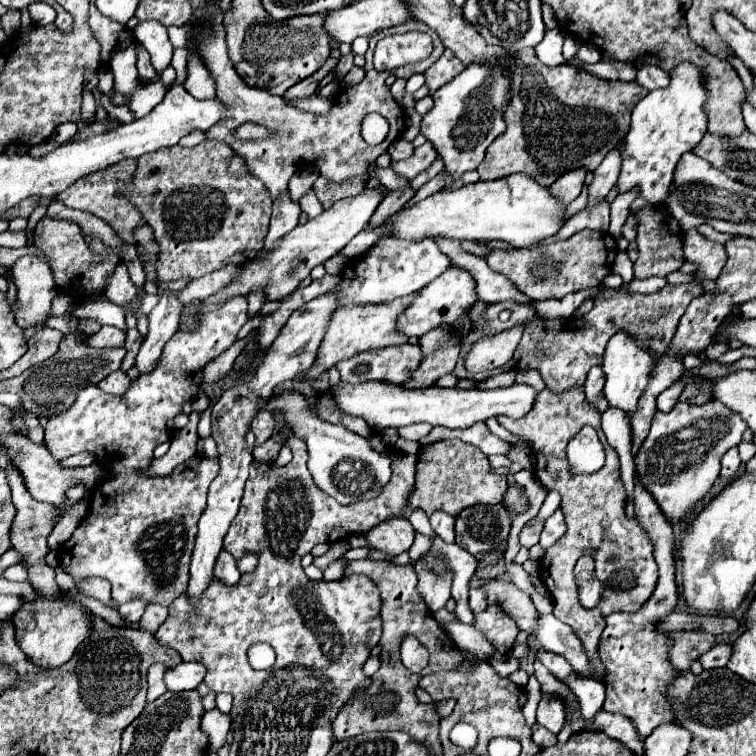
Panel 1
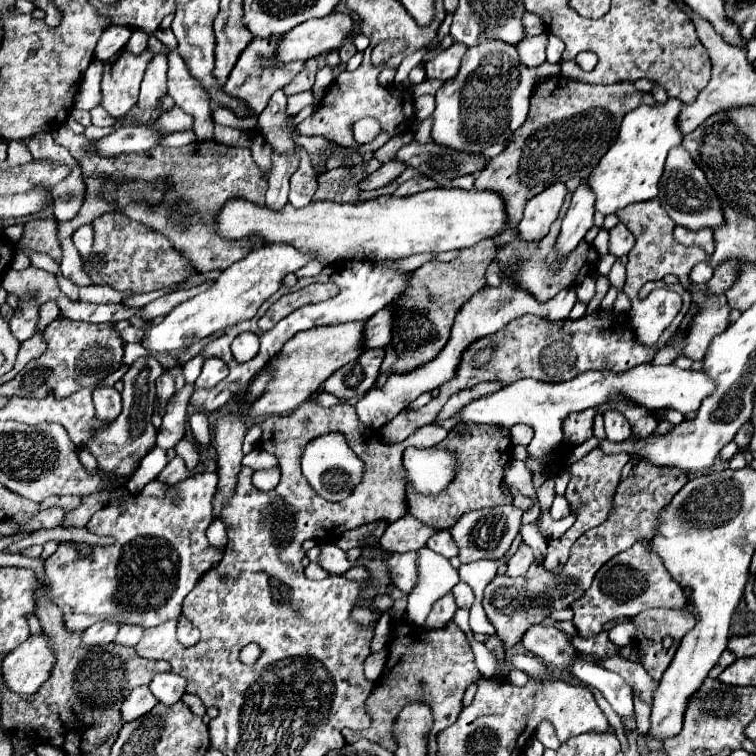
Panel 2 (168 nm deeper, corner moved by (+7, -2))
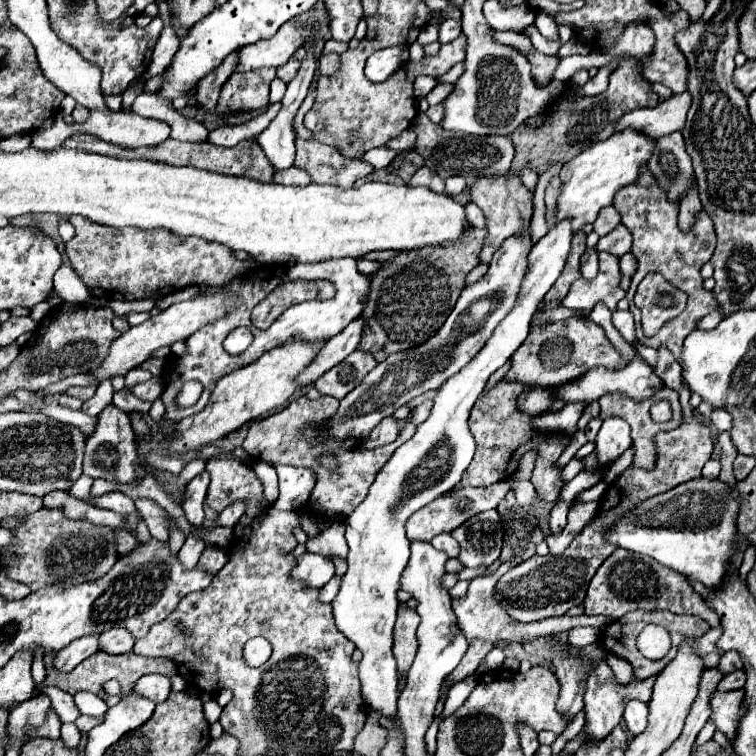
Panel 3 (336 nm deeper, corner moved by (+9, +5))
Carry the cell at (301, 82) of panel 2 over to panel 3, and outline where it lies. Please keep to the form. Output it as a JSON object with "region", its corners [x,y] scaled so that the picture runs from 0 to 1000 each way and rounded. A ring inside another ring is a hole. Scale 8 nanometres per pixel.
{"region":[[[398,61],[393,69],[390,69],[390,77],[385,77],[377,87],[369,87],[366,90],[366,103],[372,103],[374,108],[385,108],[388,103],[390,103],[390,98],[393,98],[393,93],[396,93],[396,87],[398,87],[398,77],[403,74],[403,63]]]}

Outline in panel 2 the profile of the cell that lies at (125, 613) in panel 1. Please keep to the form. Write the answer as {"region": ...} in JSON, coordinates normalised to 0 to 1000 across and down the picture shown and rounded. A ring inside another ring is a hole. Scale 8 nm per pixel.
{"region":[[[131,821],[110,837],[110,856],[147,851],[155,843],[155,835],[157,835],[157,827],[152,827],[149,821]]]}

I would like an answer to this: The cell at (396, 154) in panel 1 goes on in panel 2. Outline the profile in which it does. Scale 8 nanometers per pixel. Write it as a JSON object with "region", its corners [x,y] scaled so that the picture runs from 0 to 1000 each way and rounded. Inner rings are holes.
{"region":[[[549,187],[533,192],[525,200],[525,210],[538,216],[541,221],[554,224],[560,231],[575,237],[581,245],[591,245],[602,234],[634,226],[642,218],[642,210],[636,210],[631,202],[623,205],[623,202],[594,200],[589,194],[575,192],[573,187],[562,192],[554,192]]]}

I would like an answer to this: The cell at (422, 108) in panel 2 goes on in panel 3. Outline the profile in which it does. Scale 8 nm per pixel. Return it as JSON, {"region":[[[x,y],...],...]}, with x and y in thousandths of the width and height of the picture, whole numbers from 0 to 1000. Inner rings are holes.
{"region":[[[578,111],[562,132],[565,132],[570,140],[575,140],[575,138],[586,135],[586,132],[599,122],[599,116],[602,116],[602,111]]]}

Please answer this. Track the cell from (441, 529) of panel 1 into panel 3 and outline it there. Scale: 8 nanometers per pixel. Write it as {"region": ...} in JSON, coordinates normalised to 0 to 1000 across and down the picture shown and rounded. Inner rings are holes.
{"region":[[[581,706],[578,712],[570,714],[570,720],[573,720],[578,728],[589,730],[594,738],[604,738],[604,735],[607,735],[607,720],[604,720],[604,714],[602,714],[597,706]]]}

